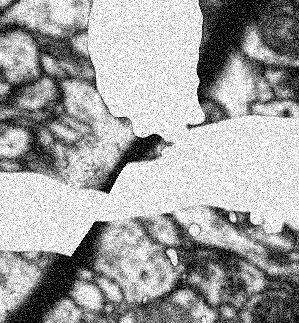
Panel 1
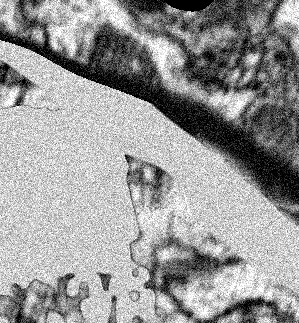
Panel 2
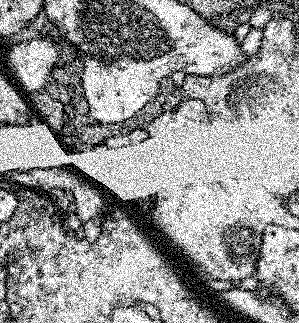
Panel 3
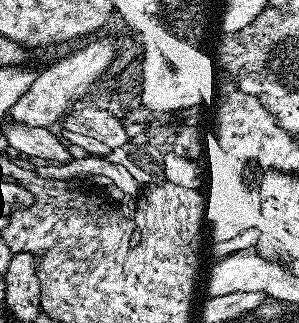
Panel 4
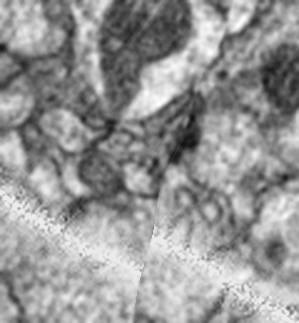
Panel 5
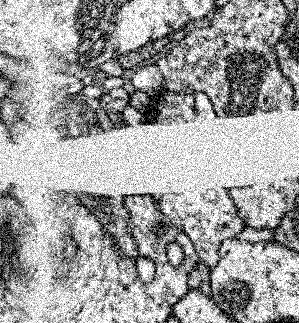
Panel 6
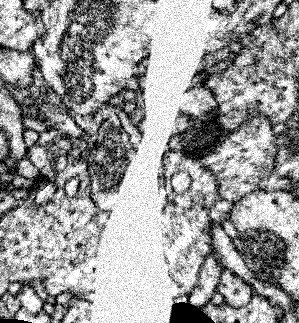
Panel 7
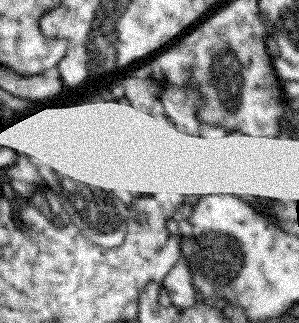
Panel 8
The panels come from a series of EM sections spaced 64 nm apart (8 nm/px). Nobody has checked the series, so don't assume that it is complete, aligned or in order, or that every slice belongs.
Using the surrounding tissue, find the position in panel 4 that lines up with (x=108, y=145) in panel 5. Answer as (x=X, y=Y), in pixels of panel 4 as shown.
(x=151, y=137)

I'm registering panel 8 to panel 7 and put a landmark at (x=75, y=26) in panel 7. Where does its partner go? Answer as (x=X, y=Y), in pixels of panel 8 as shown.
(x=101, y=8)

